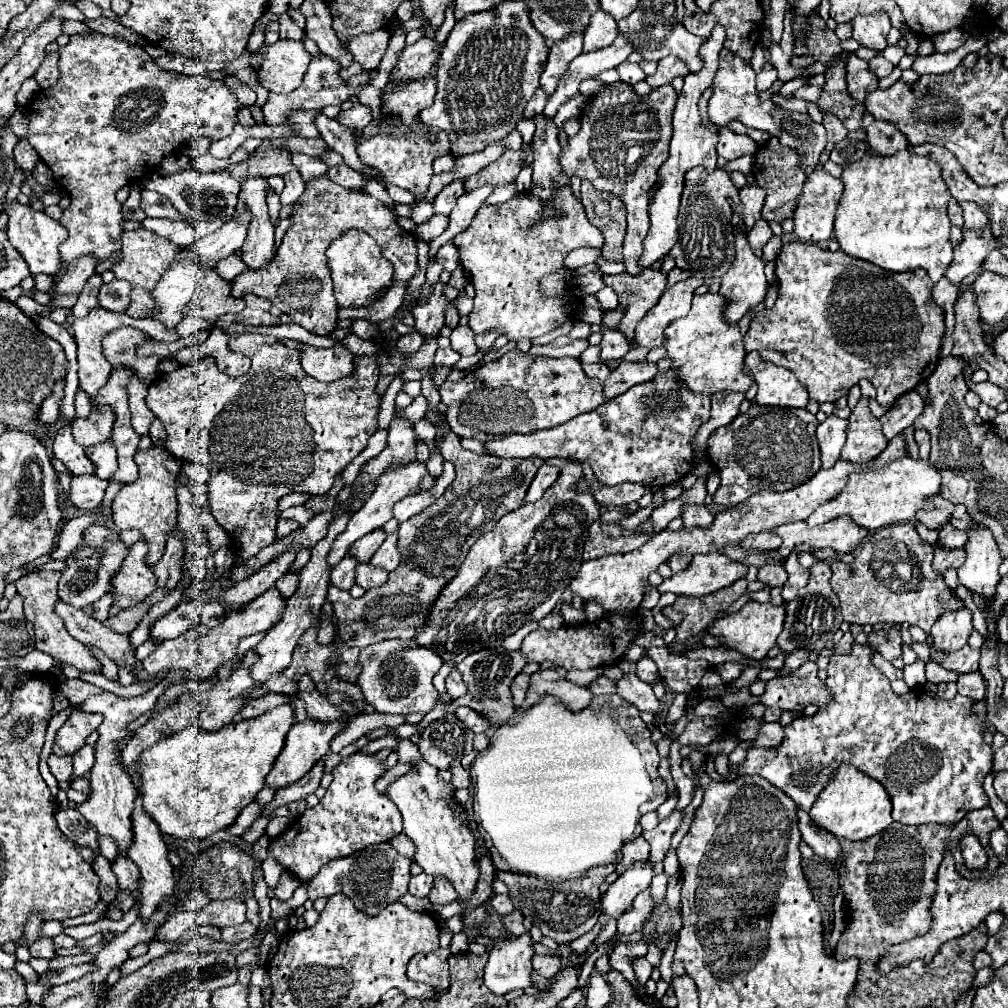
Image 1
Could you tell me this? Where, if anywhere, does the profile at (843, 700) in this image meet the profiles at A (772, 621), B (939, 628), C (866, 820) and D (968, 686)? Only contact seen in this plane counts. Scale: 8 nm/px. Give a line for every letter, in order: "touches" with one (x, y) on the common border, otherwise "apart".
A: apart
B: apart
C: touches (865, 775)
D: touches (967, 698)

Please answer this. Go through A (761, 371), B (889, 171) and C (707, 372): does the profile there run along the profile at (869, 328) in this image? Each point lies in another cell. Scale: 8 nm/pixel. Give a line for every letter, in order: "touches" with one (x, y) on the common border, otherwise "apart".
A: touches (783, 367)
B: touches (886, 269)
C: touches (744, 344)

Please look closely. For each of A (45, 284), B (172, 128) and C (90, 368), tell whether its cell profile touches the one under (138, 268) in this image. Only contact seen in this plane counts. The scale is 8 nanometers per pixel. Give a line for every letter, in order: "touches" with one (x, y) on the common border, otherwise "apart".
A: apart
B: touches (122, 240)
C: touches (136, 317)

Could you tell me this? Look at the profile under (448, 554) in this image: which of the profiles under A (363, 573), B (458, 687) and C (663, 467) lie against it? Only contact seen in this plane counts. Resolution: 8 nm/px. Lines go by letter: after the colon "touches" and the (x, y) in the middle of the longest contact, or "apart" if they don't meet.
A: touches (379, 585)
B: apart
C: touches (514, 457)

